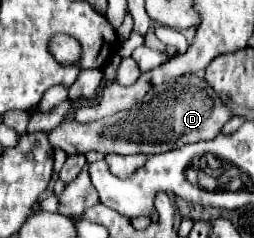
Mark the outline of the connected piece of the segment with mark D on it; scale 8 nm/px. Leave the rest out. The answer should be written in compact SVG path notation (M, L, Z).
M184 74L154 86L146 98L130 110L116 112L112 116L82 124L78 120L66 120L58 128L48 132L50 144L62 148L66 154L74 152L116 152L116 154L154 154L170 148L180 148L188 142L212 140L220 134L222 126L232 118L232 110L222 102L218 92L198 74Z

